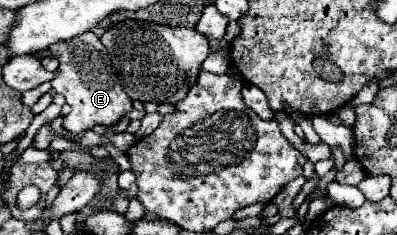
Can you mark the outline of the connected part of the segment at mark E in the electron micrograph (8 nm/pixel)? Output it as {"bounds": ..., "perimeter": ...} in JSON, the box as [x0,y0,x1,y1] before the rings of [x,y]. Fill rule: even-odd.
{"bounds":[49,32,131,134],"perimeter":[[[93,32],[81,34],[67,42],[57,42],[49,50],[55,54],[55,58],[59,58],[57,78],[51,82],[53,90],[59,92],[71,106],[71,114],[63,118],[63,128],[67,132],[81,134],[93,126],[115,126],[127,112],[131,112],[131,98],[125,94],[125,90],[121,90],[121,82],[117,82],[117,76],[113,76],[111,64],[99,60],[103,44]]]}

